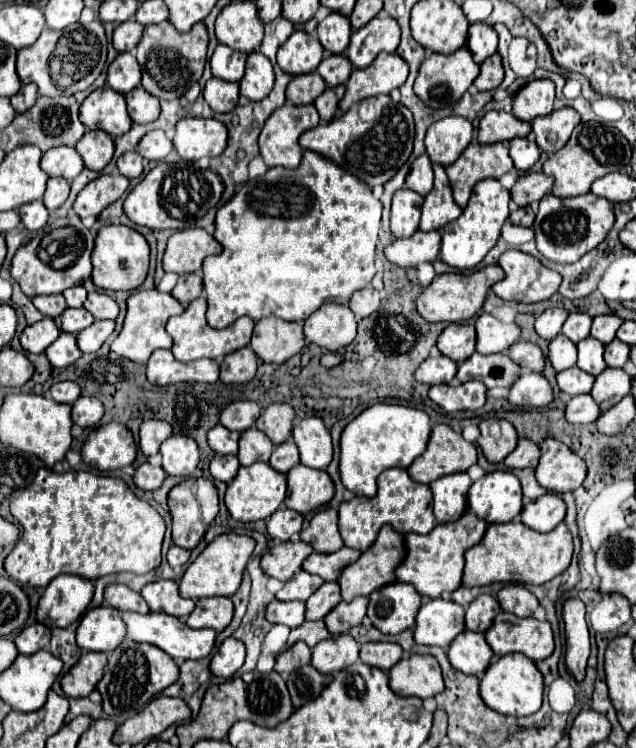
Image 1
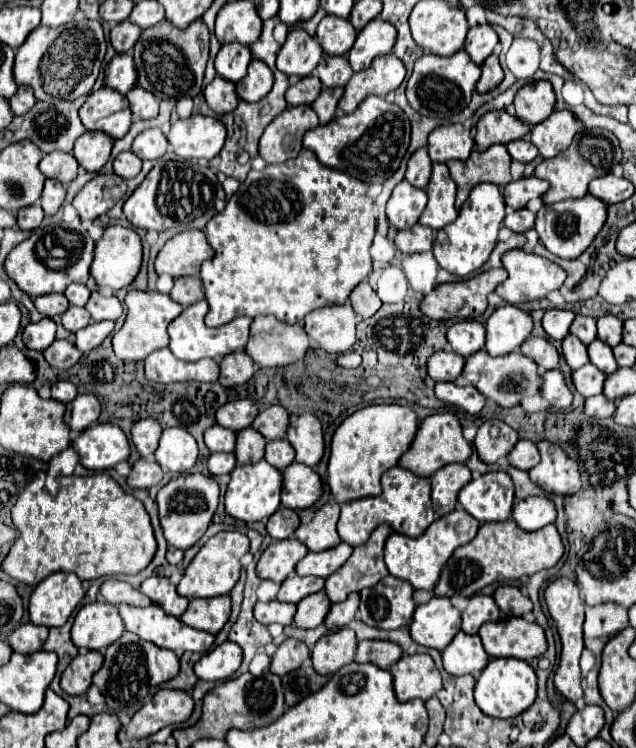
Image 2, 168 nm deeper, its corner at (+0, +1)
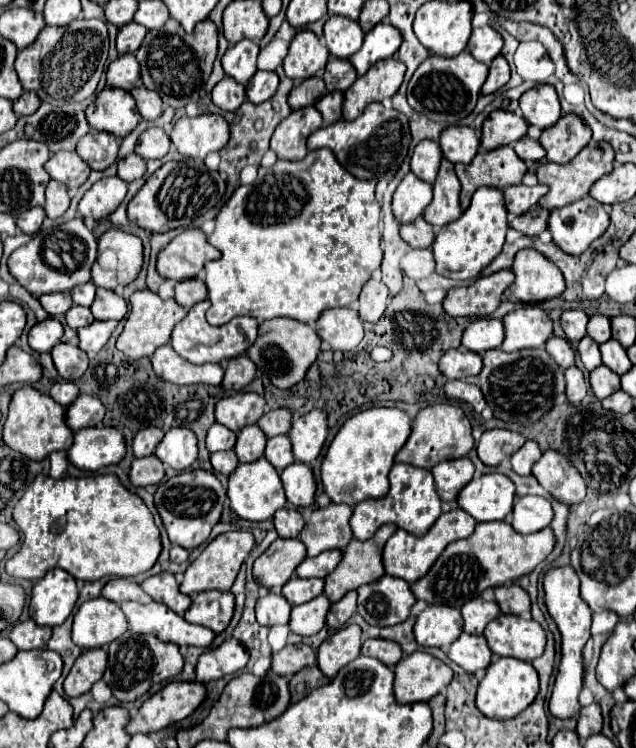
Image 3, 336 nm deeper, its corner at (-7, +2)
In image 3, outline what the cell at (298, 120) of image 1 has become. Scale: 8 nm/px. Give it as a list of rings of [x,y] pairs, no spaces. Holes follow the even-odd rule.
[[[314,107],[292,111],[274,131],[270,149],[276,151],[278,159],[300,161],[306,157],[306,139],[310,133],[322,127],[322,115]]]

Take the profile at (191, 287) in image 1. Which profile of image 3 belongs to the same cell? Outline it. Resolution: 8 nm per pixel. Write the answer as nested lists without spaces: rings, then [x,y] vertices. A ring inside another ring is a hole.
[[[188,279],[188,281],[178,281],[174,285],[174,299],[178,301],[178,305],[182,305],[184,309],[190,309],[194,303],[204,301],[208,297],[206,291],[206,283],[202,279]]]

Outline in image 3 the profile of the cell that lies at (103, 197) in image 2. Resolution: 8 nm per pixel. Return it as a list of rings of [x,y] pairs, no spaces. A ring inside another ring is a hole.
[[[104,177],[94,183],[78,203],[78,211],[82,217],[104,219],[108,217],[126,197],[128,185],[120,177]]]

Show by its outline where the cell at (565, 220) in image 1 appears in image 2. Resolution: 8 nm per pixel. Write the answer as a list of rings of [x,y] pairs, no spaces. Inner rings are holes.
[[[585,194],[583,198],[571,198],[571,200],[551,204],[551,206],[545,204],[537,212],[535,230],[539,232],[541,244],[549,252],[553,252],[559,258],[577,258],[595,240],[595,236],[603,228],[605,220],[607,220],[607,206],[599,198],[595,198],[591,194]]]

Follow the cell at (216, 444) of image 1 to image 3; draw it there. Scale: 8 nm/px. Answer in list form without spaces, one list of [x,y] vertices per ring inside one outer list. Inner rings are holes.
[[[214,423],[208,429],[206,435],[206,447],[210,451],[224,451],[224,449],[234,449],[236,445],[236,433],[232,433],[230,429],[224,429],[224,425]]]

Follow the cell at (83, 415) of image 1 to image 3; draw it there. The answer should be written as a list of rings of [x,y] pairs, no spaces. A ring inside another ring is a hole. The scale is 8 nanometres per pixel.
[[[78,395],[76,401],[66,409],[66,425],[72,431],[80,431],[84,427],[96,427],[102,423],[104,405],[98,397]]]

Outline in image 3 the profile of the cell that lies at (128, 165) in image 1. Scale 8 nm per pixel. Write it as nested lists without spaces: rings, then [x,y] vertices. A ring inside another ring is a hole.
[[[136,153],[118,161],[118,177],[126,183],[140,179],[144,173],[146,173],[146,161]]]

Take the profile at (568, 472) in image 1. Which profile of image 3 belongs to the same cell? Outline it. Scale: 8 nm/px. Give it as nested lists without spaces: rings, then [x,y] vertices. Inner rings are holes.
[[[546,451],[542,459],[534,465],[532,475],[546,491],[550,491],[556,501],[564,505],[580,503],[586,495],[584,479],[562,453]]]

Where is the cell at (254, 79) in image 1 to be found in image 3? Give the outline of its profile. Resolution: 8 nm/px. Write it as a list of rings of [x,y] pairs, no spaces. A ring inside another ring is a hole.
[[[256,71],[246,87],[246,97],[252,103],[268,101],[278,89],[278,75],[274,71]]]

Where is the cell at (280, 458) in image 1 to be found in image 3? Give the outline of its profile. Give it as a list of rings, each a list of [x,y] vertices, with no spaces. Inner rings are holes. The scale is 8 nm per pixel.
[[[278,435],[278,437],[270,437],[266,443],[266,453],[264,457],[278,469],[286,469],[288,465],[294,463],[294,455],[292,455],[292,445],[290,439],[286,435]]]

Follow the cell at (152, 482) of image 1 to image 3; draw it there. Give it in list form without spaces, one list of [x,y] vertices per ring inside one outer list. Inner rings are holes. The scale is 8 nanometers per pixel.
[[[148,455],[148,457],[132,461],[130,483],[134,487],[158,485],[162,481],[162,477],[164,477],[164,465],[158,461],[156,455]]]

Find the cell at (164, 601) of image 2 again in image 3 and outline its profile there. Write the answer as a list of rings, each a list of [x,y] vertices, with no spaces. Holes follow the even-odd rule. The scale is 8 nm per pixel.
[[[158,573],[154,577],[148,577],[142,583],[142,589],[158,603],[168,605],[174,613],[184,615],[184,611],[190,607],[192,599],[188,595],[182,595],[178,591],[178,583],[172,573]]]

